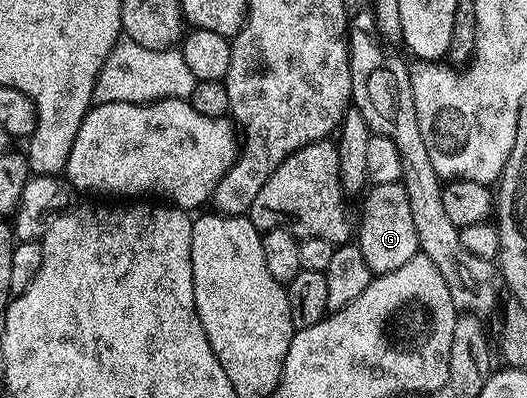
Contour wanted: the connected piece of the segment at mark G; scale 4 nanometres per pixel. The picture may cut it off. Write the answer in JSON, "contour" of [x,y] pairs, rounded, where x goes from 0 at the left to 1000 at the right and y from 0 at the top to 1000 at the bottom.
{"contour":[[[708,460],[685,505],[685,553],[674,560],[674,608],[710,693],[742,686],[795,638],[787,553],[780,548],[780,505],[772,505],[763,460]]]}

